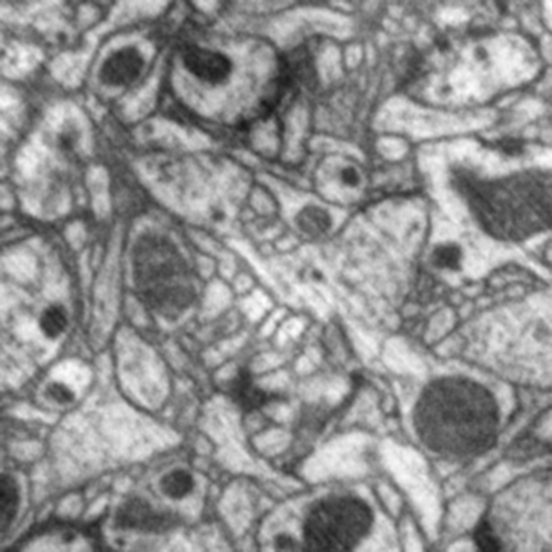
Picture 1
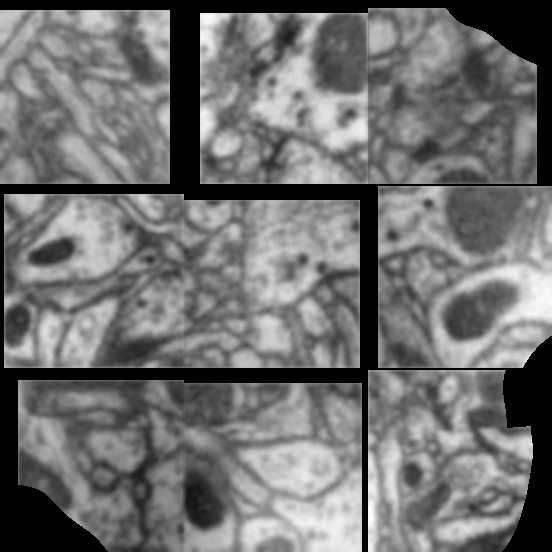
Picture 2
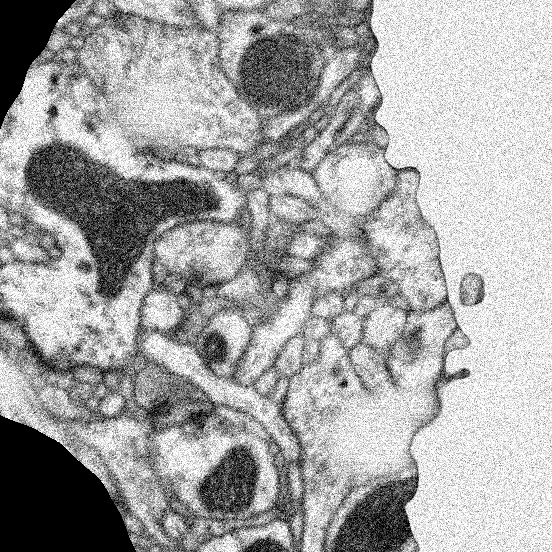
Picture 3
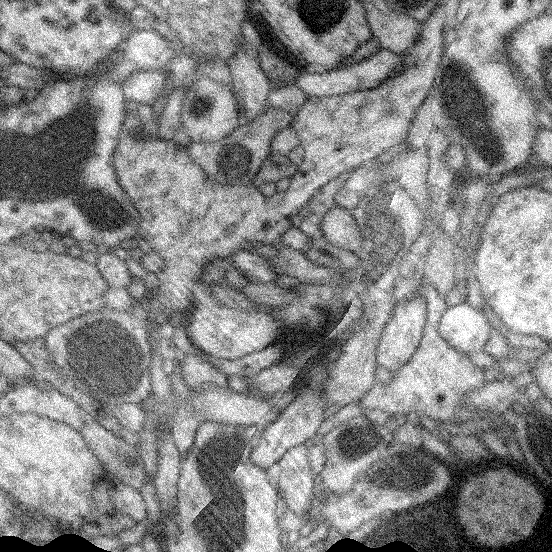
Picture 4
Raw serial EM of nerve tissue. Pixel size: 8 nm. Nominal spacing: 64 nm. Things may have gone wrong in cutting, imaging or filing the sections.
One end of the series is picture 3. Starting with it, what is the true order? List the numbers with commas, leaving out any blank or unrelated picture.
3, 4, 1, 2

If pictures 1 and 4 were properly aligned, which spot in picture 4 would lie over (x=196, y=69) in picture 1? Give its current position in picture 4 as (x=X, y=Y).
(x=339, y=13)

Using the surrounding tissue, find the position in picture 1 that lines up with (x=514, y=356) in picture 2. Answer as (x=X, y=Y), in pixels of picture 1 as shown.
(x=369, y=512)

